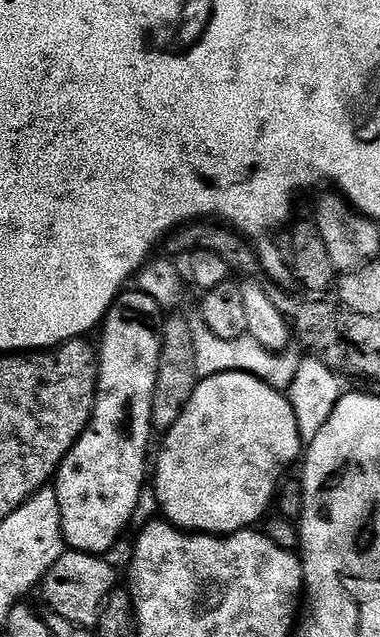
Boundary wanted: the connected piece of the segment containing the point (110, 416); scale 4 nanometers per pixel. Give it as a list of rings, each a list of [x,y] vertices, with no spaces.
[[[124,291],[103,318],[101,334],[103,342],[98,342],[99,378],[95,392],[95,406],[91,412],[91,422],[69,451],[69,455],[59,464],[59,471],[53,481],[53,488],[59,500],[59,514],[63,528],[64,542],[74,552],[107,555],[119,541],[119,536],[128,531],[131,516],[137,507],[138,496],[148,480],[147,448],[151,445],[153,430],[153,387],[157,383],[157,367],[161,355],[161,337],[156,330],[165,320],[164,310],[149,295],[138,291]]]

